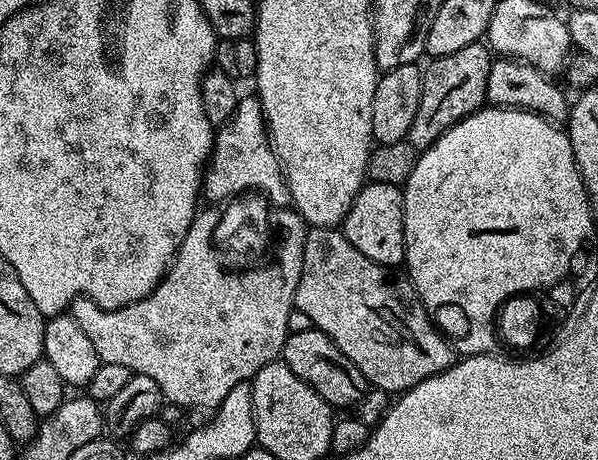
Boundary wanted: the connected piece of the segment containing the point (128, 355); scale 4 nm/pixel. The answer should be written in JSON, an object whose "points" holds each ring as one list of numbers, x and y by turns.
{"points":[[286,208,281,215,282,219,276,225,276,245,272,257,255,274,242,275,242,278,223,274,210,251,210,232,218,222,215,214,195,214,188,228,188,236,184,236,161,284,151,294,115,310,100,308,100,304,90,298,79,296,72,300,68,313,76,320,76,324,80,324,88,340,92,340,92,348,96,348,99,363,124,364,131,374,149,376,151,380,156,380,156,384,160,384,160,392,167,403,183,408,217,408,224,396,236,388,236,384,250,382,260,372,260,368,281,355,287,336,288,312,294,309,296,288,304,268,308,229,306,222,293,208]]}

